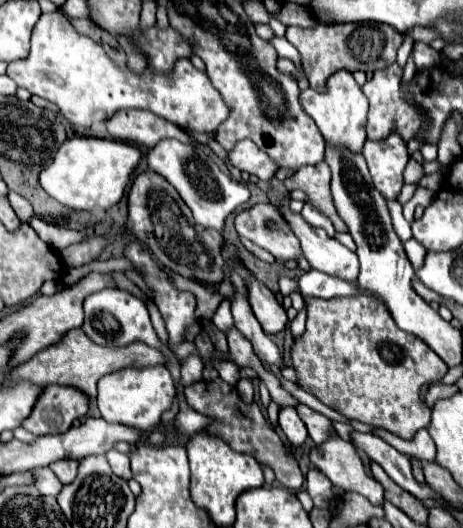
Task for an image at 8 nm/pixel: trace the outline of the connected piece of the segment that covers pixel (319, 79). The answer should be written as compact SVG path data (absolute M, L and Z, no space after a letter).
M348 22L338 26L314 26L314 28L298 28L290 26L286 30L286 40L300 52L302 70L314 90L324 92L326 80L336 70L356 72L362 70L364 74L372 74L374 70L388 68L394 64L396 50L402 42L402 34L396 34L392 26L384 26L380 22Z

